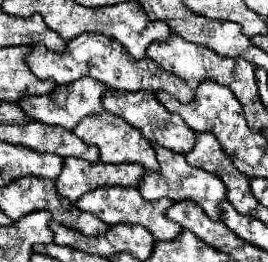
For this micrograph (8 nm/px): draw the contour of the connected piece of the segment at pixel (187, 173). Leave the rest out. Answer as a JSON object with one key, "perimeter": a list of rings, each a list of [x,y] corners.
{"perimeter":[[[155,147],[155,153],[157,153],[157,161],[161,165],[161,169],[157,173],[151,173],[147,171],[145,177],[143,177],[143,183],[139,185],[139,193],[149,199],[149,201],[155,201],[155,199],[161,199],[161,197],[171,197],[175,201],[185,201],[185,199],[191,199],[195,201],[213,221],[221,221],[221,203],[227,199],[227,187],[223,185],[223,181],[205,171],[205,169],[197,169],[193,165],[187,163],[185,155],[179,155],[179,153],[171,153],[169,149],[163,149],[163,147]]]}

